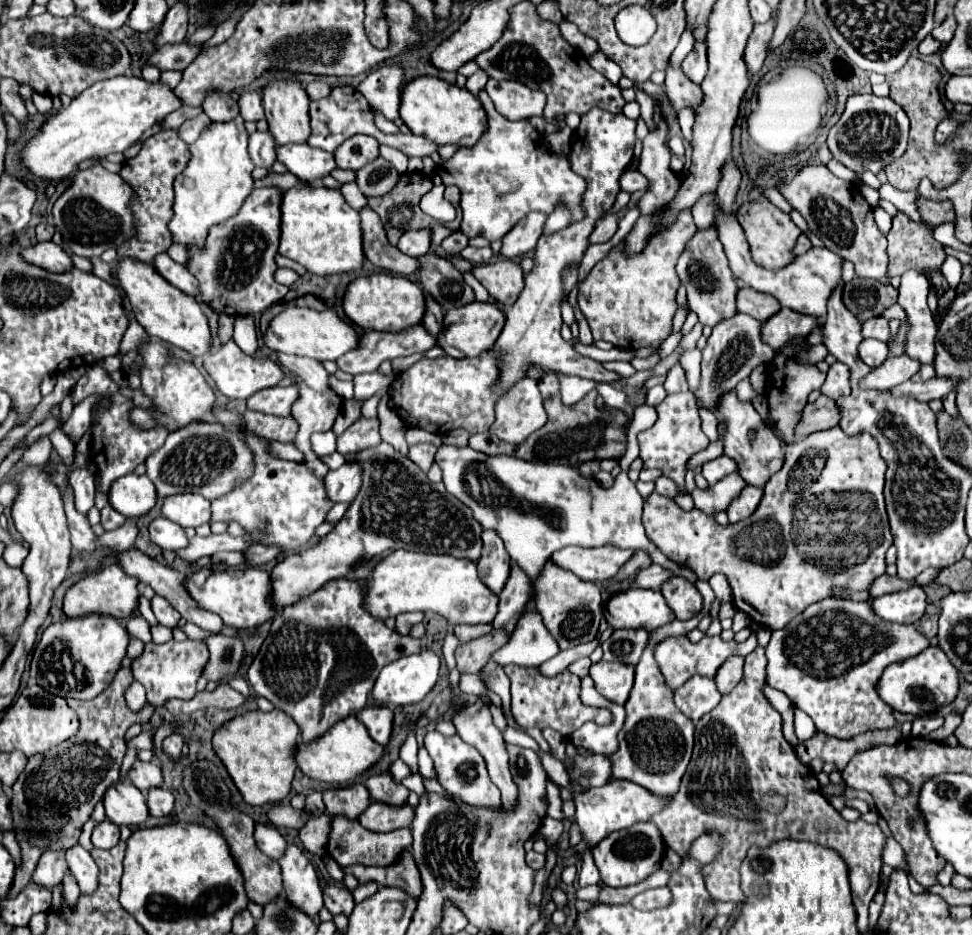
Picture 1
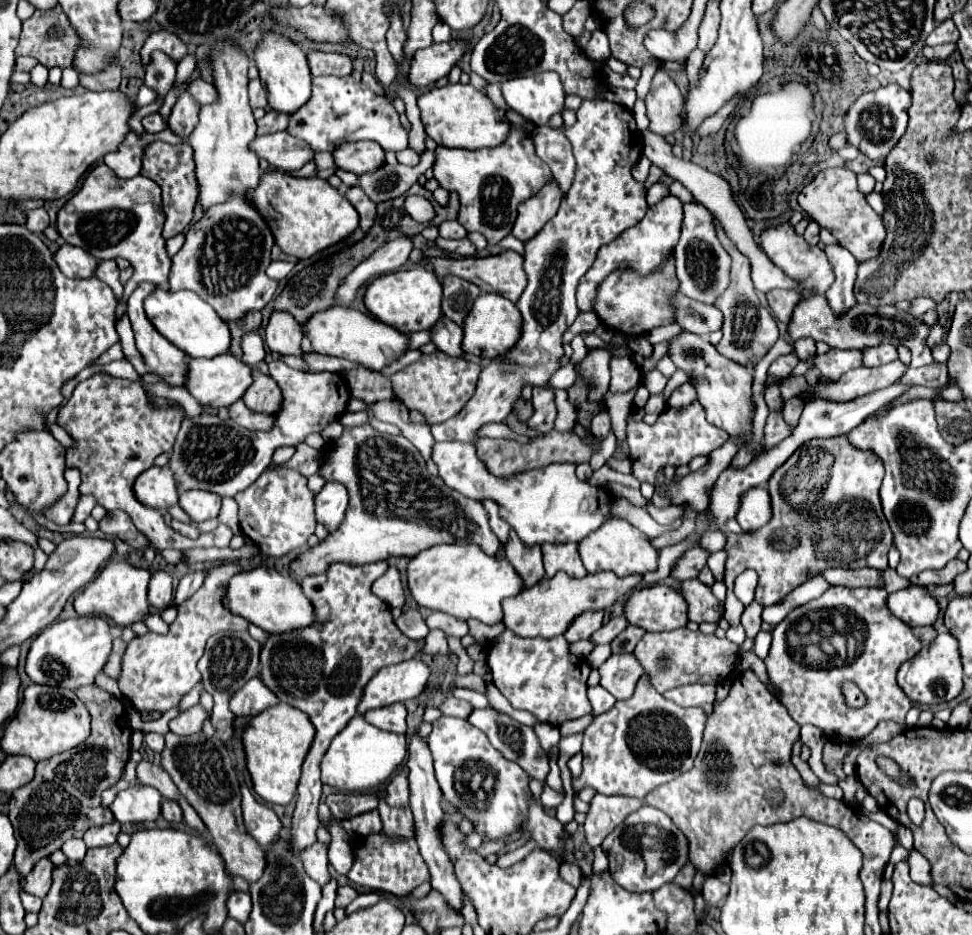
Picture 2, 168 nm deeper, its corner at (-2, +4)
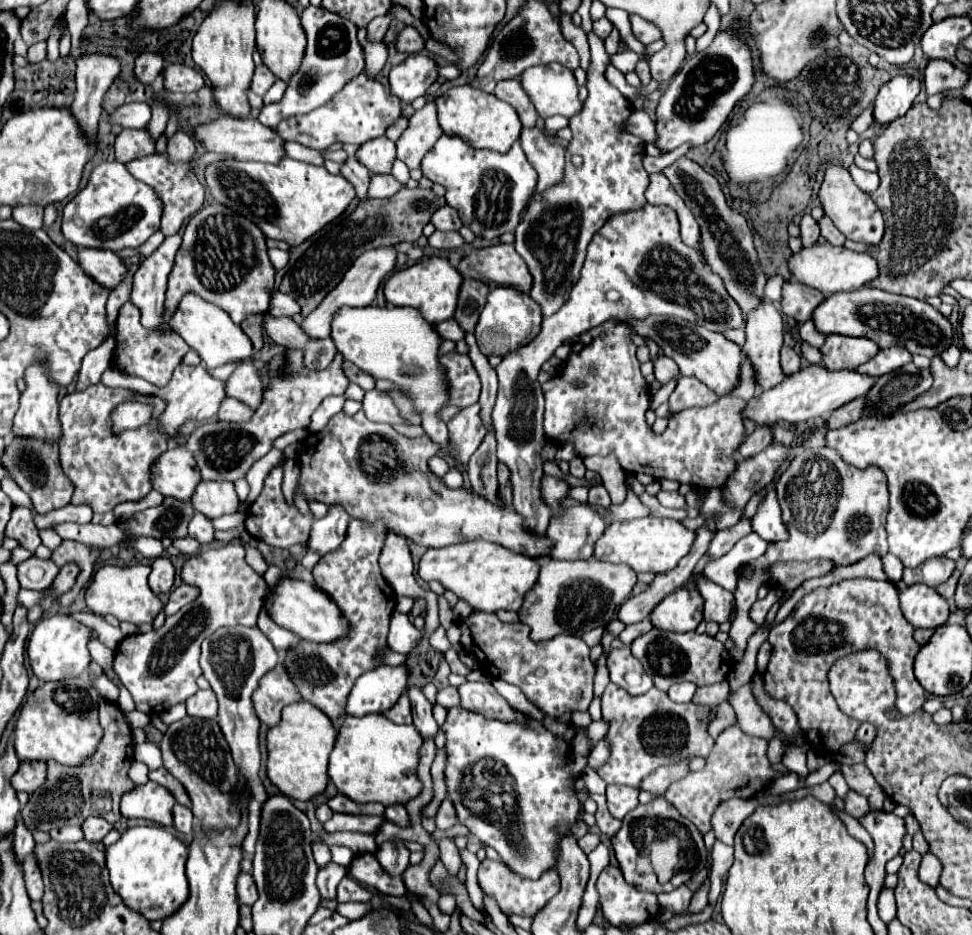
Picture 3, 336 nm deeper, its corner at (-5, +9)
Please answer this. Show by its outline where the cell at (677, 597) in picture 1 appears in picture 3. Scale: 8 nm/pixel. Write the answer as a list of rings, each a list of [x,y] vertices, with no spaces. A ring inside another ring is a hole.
[[[701,578],[697,582],[697,590],[701,592],[705,600],[705,608],[703,608],[705,620],[713,620],[717,624],[731,620],[733,610],[735,610],[735,598],[731,592],[727,592],[725,588],[721,588],[709,578]]]

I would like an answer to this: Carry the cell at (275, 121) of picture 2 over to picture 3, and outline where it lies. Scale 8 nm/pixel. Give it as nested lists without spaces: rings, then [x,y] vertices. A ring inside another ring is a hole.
[[[307,6],[301,12],[301,26],[307,34],[307,48],[303,62],[299,70],[289,78],[287,82],[289,86],[283,100],[277,104],[263,106],[259,114],[259,122],[269,128],[277,126],[283,118],[289,118],[293,114],[305,114],[323,106],[365,68],[363,48],[357,38],[357,26],[353,22],[347,22],[347,18],[325,10],[323,6]]]

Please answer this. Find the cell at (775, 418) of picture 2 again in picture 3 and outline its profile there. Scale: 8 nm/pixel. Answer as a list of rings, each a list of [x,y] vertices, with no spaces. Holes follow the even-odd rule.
[[[759,426],[745,438],[745,442],[739,446],[739,458],[753,458],[761,450],[765,450],[771,444],[771,428],[769,426]]]

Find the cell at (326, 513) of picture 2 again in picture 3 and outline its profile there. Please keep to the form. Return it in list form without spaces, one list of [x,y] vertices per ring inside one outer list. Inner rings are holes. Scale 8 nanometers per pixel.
[[[331,506],[325,518],[313,522],[309,536],[309,550],[317,552],[319,556],[335,550],[347,534],[347,524],[349,524],[349,516],[345,514],[345,510],[339,506]]]

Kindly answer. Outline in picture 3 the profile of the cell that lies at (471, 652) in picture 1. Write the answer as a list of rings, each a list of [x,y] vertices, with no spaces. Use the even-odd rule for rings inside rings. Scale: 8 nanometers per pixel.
[[[595,558],[581,562],[543,560],[541,574],[531,592],[527,592],[519,618],[531,628],[531,640],[541,642],[559,634],[559,630],[593,630],[607,624],[625,602],[637,582],[627,564],[609,564]]]

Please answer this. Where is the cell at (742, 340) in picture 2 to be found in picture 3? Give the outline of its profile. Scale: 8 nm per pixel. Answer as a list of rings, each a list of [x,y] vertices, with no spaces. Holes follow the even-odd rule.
[[[681,156],[671,166],[667,166],[663,174],[669,178],[675,192],[687,202],[687,206],[691,208],[691,212],[699,222],[701,228],[699,248],[707,264],[711,266],[713,272],[717,272],[723,278],[727,292],[737,300],[737,304],[743,310],[743,316],[747,316],[747,312],[753,310],[763,298],[763,286],[767,278],[761,272],[759,258],[753,248],[753,232],[749,230],[745,216],[729,208],[717,178],[705,172],[697,162],[689,160],[687,156]]]

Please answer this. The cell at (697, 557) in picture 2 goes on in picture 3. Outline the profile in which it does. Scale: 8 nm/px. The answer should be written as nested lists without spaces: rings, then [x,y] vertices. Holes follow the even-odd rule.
[[[741,518],[735,526],[717,532],[717,536],[711,540],[709,554],[713,558],[721,558],[723,554],[727,554],[747,534],[751,534],[751,518]]]

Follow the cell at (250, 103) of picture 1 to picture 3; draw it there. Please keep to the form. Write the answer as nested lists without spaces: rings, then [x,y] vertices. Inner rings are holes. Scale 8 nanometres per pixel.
[[[259,64],[255,68],[255,74],[253,74],[253,80],[251,80],[251,90],[259,96],[263,96],[275,82],[277,78],[271,74],[271,70],[265,66],[265,64]]]

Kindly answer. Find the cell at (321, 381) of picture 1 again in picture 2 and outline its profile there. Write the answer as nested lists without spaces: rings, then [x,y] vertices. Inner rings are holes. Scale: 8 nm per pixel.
[[[274,311],[266,327],[266,345],[278,355],[302,357],[300,323],[284,311]]]

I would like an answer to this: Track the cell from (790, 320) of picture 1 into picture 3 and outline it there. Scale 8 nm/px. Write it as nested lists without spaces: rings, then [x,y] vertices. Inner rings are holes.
[[[879,288],[839,292],[825,298],[825,302],[813,312],[813,322],[823,334],[863,336],[879,342],[881,348],[903,346],[911,354],[921,354],[927,358],[939,356],[953,344],[953,324],[937,308],[923,300],[883,292]]]

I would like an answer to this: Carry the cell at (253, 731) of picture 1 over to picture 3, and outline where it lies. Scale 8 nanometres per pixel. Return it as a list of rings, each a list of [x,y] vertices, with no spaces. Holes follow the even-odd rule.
[[[309,702],[289,704],[283,710],[283,718],[277,726],[267,732],[267,750],[269,750],[269,780],[289,798],[293,800],[311,800],[325,792],[329,776],[327,776],[327,760],[337,740],[337,728],[317,706]]]

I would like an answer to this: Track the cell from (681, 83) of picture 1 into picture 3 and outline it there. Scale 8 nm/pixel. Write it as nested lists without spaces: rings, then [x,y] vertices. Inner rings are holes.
[[[629,14],[629,22],[631,22],[631,28],[633,28],[633,34],[643,44],[651,44],[651,42],[661,38],[661,30],[653,22],[649,22],[649,20],[645,20],[637,14]]]

